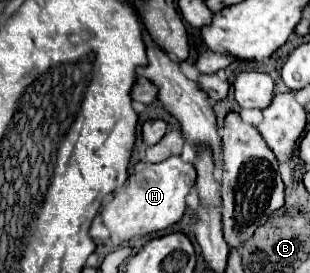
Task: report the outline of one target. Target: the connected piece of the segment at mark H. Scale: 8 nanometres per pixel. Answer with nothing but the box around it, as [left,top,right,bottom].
[102,156,196,242]

